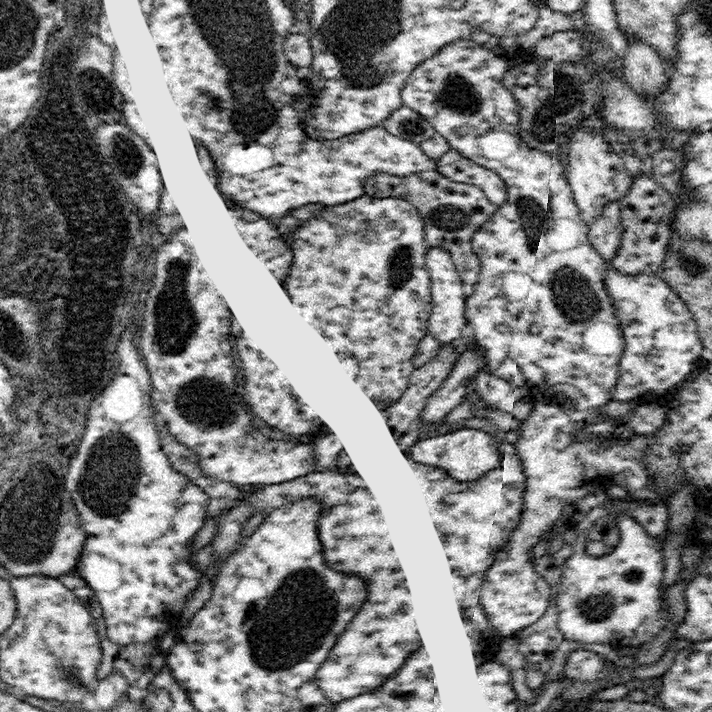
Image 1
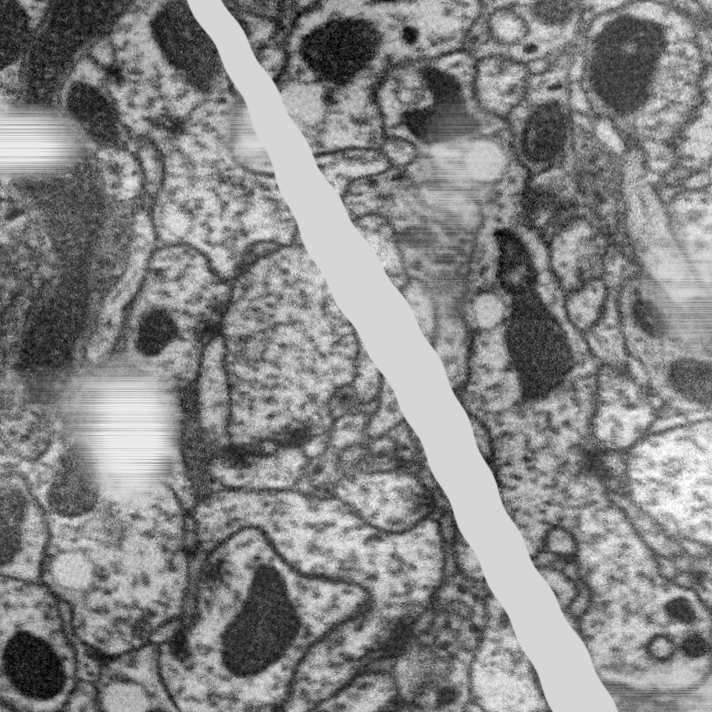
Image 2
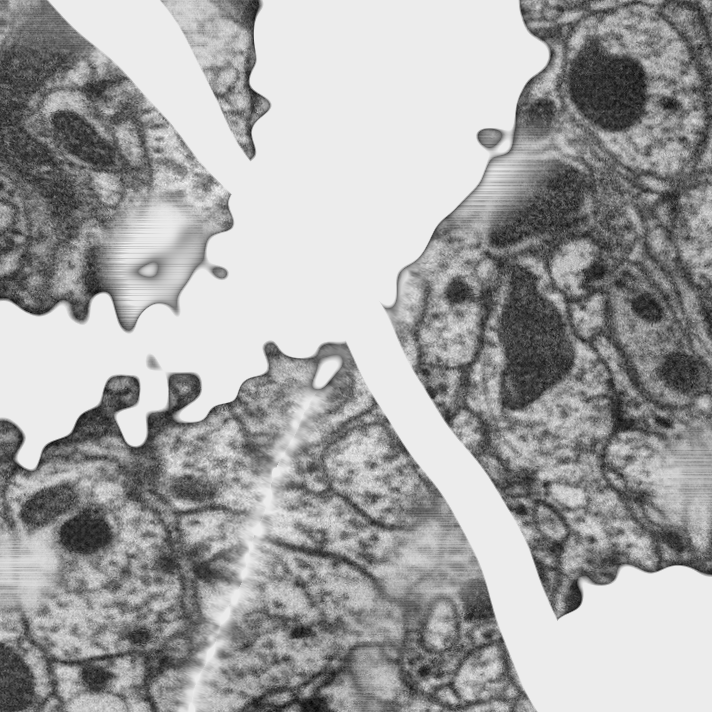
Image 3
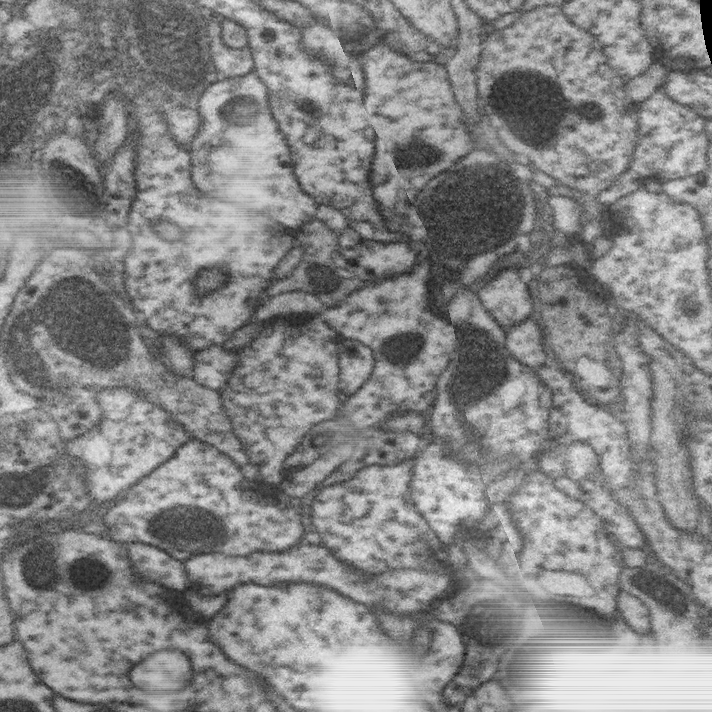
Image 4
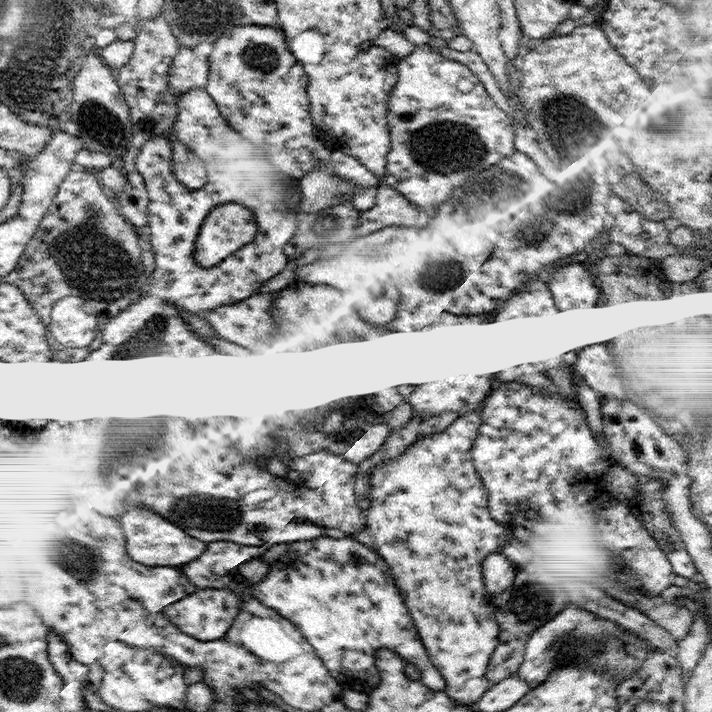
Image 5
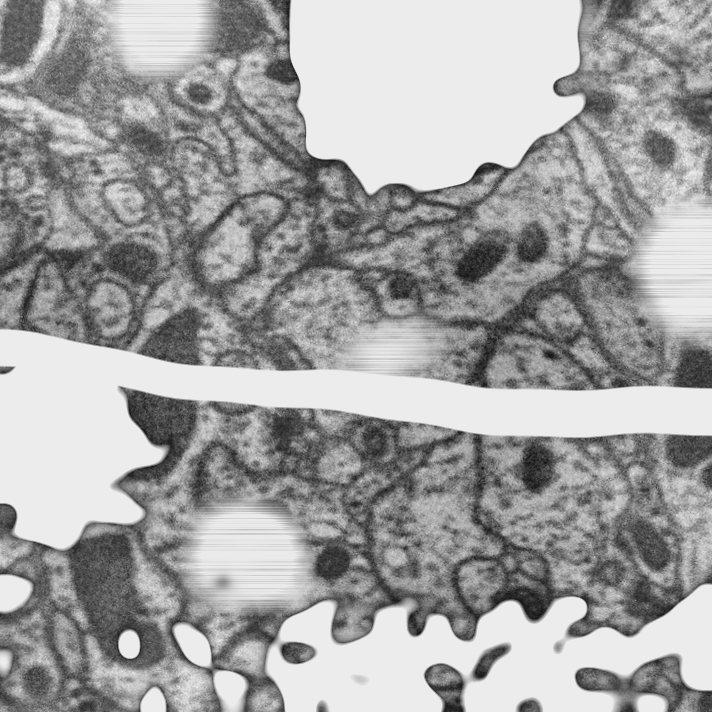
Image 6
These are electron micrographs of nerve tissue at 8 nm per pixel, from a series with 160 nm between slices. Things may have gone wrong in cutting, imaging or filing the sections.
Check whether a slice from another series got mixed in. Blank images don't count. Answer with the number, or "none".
none

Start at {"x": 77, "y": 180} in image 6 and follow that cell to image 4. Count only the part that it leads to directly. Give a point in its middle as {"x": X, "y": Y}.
{"x": 67, "y": 329}

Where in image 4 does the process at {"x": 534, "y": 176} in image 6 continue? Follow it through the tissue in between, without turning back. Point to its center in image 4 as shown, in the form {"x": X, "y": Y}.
{"x": 463, "y": 221}

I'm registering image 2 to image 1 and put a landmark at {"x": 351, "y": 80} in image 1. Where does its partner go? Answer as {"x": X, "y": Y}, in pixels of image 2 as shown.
{"x": 339, "y": 95}

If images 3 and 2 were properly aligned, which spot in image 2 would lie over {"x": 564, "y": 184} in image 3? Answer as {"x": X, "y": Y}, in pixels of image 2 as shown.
{"x": 569, "y": 189}

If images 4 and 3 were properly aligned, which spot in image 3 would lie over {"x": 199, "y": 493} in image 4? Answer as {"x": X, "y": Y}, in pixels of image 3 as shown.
{"x": 205, "y": 456}

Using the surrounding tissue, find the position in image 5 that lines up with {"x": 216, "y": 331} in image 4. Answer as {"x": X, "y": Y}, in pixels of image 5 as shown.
{"x": 228, "y": 284}

